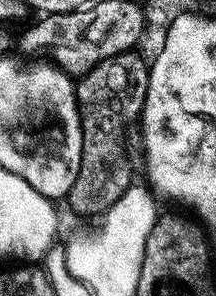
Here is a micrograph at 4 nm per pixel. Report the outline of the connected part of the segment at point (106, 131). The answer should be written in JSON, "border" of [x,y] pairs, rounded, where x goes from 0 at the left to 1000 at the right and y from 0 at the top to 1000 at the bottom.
{"border":[[[620,172],[463,206],[352,280],[361,405],[380,426],[380,524],[435,524],[435,551],[593,551],[583,439],[644,412],[694,297],[694,226]]]}

